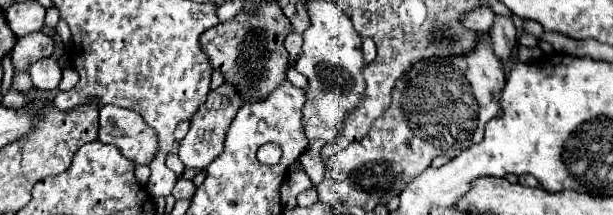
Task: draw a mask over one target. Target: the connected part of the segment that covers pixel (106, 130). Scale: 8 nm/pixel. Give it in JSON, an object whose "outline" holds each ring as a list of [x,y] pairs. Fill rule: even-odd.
{"outline":[[[104,106],[100,110],[100,142],[114,144],[134,164],[150,164],[158,152],[156,132],[132,110]]]}

